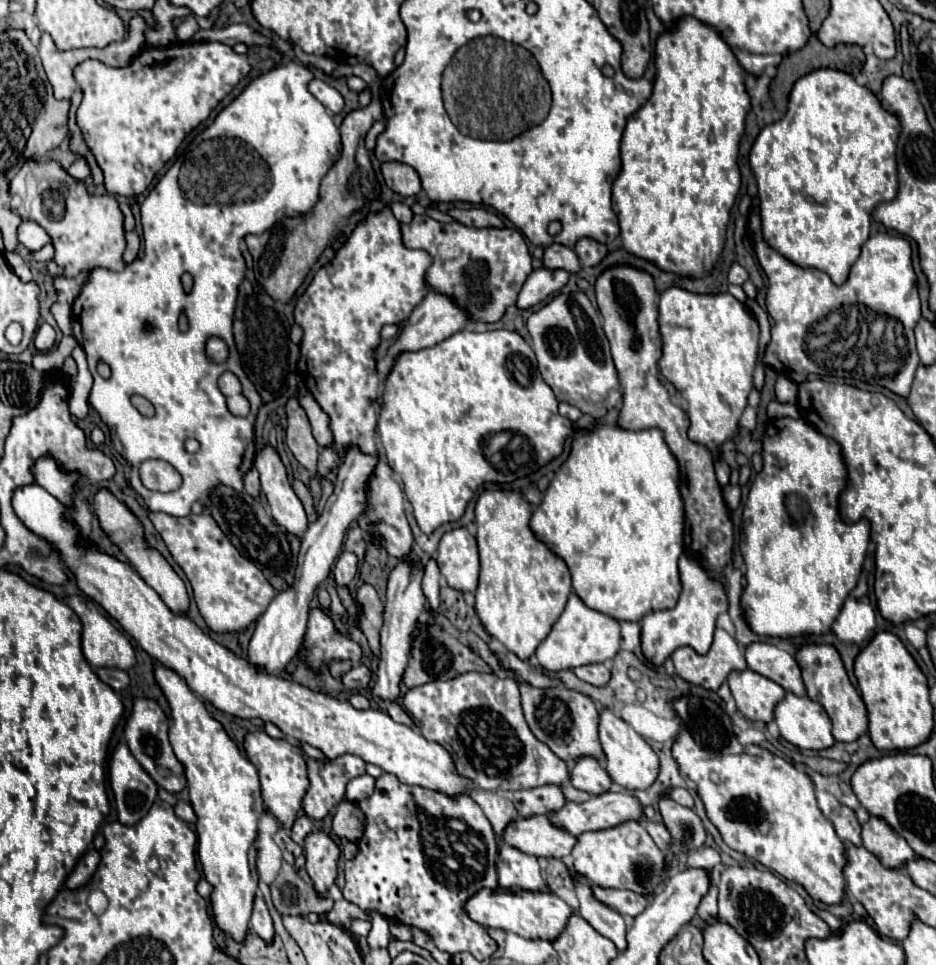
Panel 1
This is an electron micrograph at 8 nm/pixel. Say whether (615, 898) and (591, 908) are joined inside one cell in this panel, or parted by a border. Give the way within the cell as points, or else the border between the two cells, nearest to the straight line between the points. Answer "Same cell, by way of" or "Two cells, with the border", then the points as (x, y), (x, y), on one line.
Two cells, with the border (590, 886), (593, 897), (597, 901), (614, 909), (626, 918)

